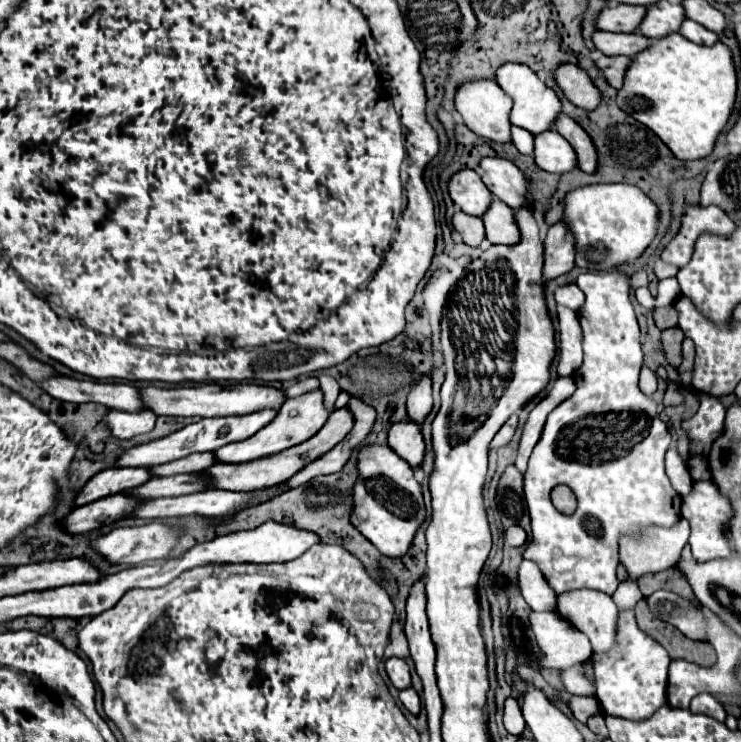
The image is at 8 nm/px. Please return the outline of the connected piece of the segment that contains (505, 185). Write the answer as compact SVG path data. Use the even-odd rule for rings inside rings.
M483 158L479 162L481 180L493 196L503 200L509 208L517 210L527 200L527 178L523 172L505 158Z

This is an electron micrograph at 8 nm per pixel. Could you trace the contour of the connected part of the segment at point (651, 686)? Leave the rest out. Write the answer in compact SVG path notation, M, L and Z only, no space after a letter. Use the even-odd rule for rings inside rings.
M621 610L617 618L617 636L615 646L609 652L593 656L595 670L595 688L597 700L603 714L619 716L627 720L647 720L659 706L665 706L667 700L667 668L669 668L667 650L639 630L635 612Z

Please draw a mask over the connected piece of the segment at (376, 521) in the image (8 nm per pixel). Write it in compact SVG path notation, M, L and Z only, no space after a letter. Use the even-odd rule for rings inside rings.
M365 444L357 452L357 480L351 490L351 524L371 540L385 556L403 556L411 540L425 520L425 504L419 482L413 478L413 470L403 462L389 446Z

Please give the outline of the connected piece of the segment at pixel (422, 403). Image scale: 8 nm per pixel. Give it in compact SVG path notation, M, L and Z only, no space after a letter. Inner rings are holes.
M421 378L413 388L411 394L407 396L407 416L421 424L425 420L425 416L429 414L433 404L431 398L431 378Z

